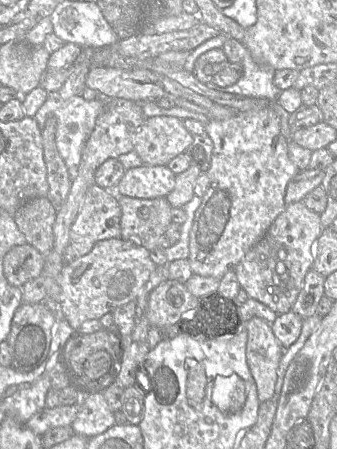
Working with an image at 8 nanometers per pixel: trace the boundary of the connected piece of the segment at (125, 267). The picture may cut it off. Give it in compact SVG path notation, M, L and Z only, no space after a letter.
M121 237L97 242L91 252L64 265L60 275L59 316L65 318L74 330L87 320L100 319L104 314L135 301L156 267L146 248Z

